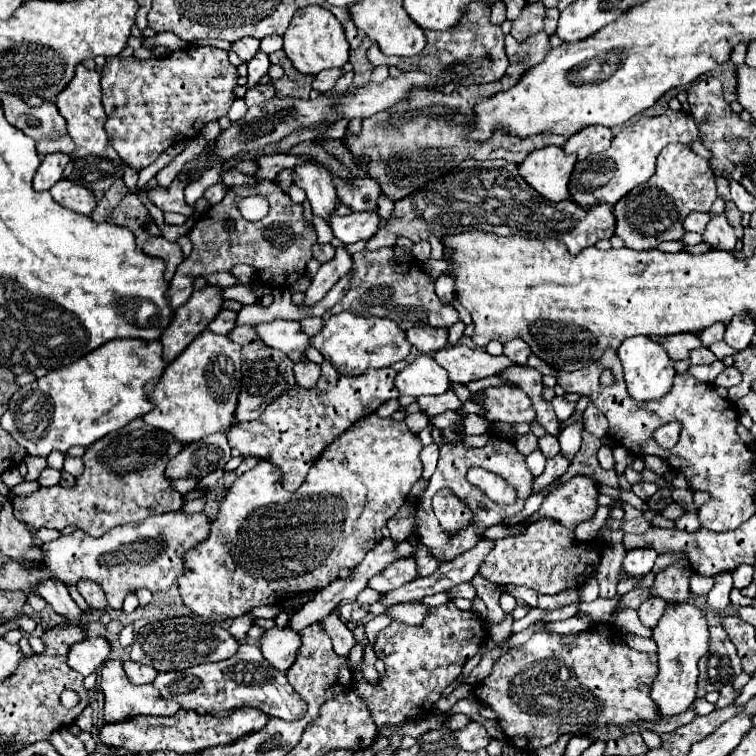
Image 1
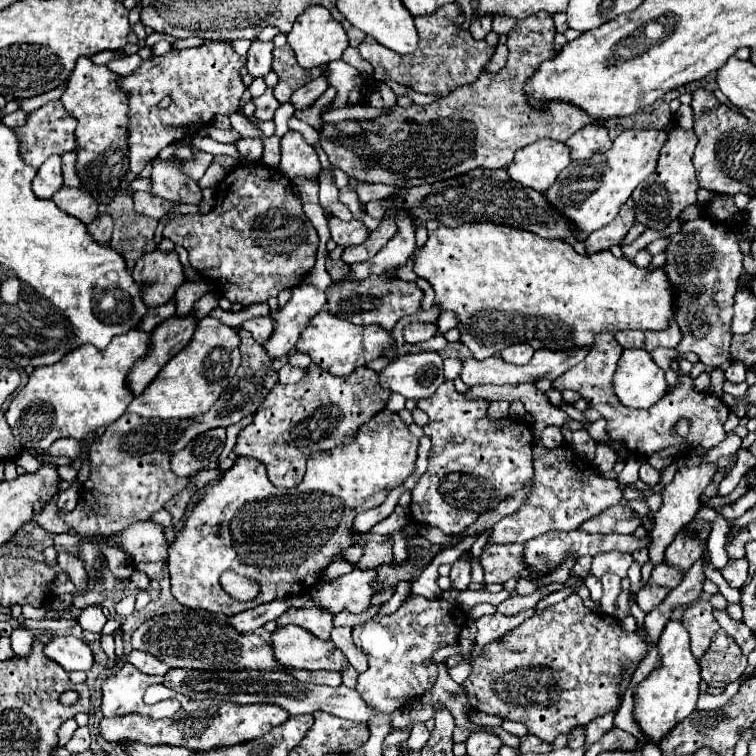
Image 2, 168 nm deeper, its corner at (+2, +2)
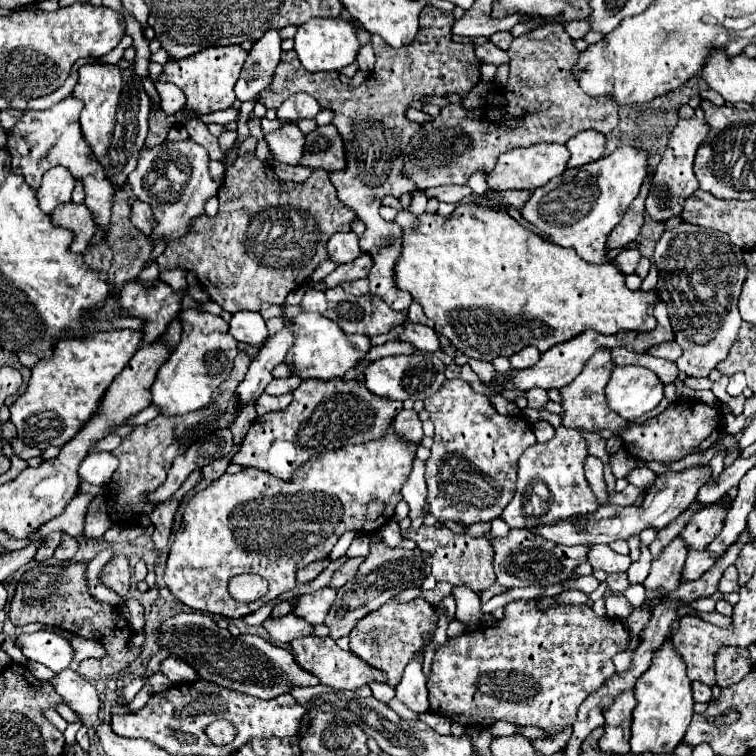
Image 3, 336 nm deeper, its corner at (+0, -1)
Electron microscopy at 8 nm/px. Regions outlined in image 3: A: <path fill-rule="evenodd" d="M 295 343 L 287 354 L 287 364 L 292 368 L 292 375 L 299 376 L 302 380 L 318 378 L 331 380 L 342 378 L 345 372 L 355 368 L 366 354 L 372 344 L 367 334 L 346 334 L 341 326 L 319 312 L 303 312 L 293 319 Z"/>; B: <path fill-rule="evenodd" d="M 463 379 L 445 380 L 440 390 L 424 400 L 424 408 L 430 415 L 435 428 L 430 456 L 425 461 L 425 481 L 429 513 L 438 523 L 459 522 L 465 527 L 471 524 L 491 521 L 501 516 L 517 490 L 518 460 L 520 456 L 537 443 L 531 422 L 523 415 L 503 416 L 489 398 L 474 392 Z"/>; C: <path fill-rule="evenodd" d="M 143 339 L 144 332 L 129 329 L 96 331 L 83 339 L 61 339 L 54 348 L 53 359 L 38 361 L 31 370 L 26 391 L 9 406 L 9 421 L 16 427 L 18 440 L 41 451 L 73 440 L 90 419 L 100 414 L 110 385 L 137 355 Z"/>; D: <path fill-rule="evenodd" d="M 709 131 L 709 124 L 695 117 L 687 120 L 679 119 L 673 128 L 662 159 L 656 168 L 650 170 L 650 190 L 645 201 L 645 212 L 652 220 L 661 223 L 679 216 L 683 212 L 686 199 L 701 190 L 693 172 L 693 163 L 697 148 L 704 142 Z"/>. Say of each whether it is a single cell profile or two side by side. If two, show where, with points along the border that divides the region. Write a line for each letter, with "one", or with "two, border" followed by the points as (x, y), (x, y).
A: one
B: one
C: one
D: one

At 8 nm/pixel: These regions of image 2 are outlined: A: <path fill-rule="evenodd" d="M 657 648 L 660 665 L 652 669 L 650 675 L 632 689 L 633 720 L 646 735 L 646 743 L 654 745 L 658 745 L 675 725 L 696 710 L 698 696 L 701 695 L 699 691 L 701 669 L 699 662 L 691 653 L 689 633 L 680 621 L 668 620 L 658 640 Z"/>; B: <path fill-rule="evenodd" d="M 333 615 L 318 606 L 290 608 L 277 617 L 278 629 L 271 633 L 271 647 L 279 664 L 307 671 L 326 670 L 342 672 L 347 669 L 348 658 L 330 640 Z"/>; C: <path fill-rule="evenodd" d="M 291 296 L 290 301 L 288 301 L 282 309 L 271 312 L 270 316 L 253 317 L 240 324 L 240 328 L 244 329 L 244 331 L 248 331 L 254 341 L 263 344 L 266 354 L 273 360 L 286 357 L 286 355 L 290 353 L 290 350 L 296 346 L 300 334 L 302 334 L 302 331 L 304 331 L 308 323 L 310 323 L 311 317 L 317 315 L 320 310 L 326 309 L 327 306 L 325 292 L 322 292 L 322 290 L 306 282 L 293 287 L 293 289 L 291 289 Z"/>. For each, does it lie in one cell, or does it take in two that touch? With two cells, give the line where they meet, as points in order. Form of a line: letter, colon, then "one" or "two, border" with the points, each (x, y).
A: one
B: two, border (278, 627), (291, 623), (296, 624), (324, 640), (329, 640)
C: two, border (269, 317), (273, 321), (274, 329), (267, 340), (262, 343)

